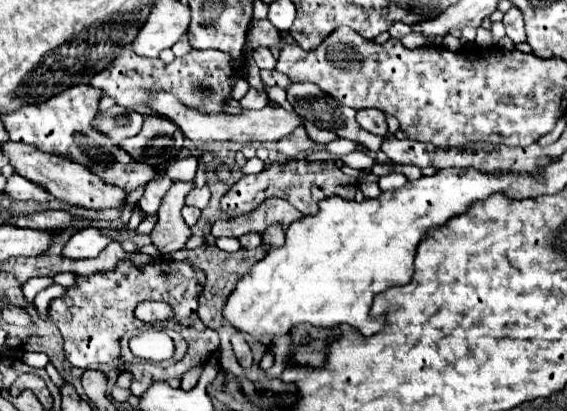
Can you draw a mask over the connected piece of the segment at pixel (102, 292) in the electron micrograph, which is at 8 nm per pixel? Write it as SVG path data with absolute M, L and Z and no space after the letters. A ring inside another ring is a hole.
M122 261L118 263L116 271L96 273L90 277L78 277L76 285L70 287L64 297L54 299L50 303L50 319L58 325L64 337L66 357L74 367L86 369L92 363L106 363L106 365L124 367L126 371L130 371L130 365L122 365L118 361L118 353L120 353L118 339L126 331L132 331L138 327L138 321L134 317L134 307L144 299L166 301L174 305L174 321L180 321L184 327L192 327L192 331L198 335L198 339L194 341L202 341L194 345L190 343L190 349L184 357L186 367L190 367L194 363L204 361L204 357L208 357L214 349L218 349L218 343L220 343L218 335L212 329L204 327L202 321L198 319L198 297L202 289L204 289L204 273L200 269L192 269L192 265L160 261L160 263L146 265L142 269L136 269L128 261ZM52 313L58 313L58 317L52 317Z

